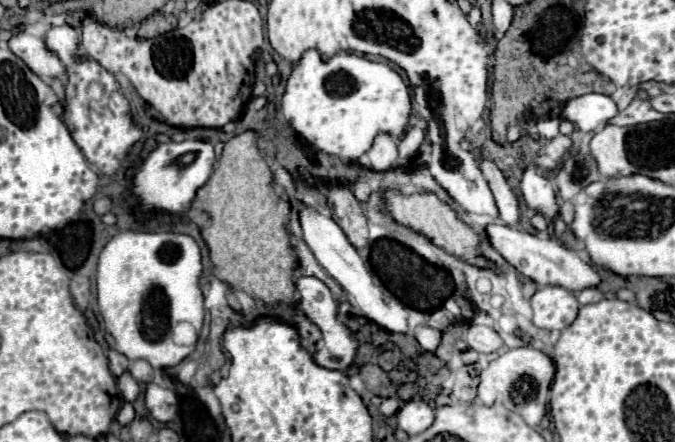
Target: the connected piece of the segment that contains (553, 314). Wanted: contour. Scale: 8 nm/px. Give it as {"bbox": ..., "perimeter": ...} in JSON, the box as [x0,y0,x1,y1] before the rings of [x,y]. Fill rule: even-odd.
{"bbox":[532,287,578,331],"perimeter":[[[544,287],[532,297],[534,325],[546,331],[564,329],[578,317],[578,301],[572,291],[564,287]]]}

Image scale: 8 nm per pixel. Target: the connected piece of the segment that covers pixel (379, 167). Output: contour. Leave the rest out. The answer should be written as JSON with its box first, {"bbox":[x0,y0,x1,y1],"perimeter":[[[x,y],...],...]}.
{"bbox":[356,133,398,172],"perimeter":[[[378,133],[374,145],[356,161],[366,169],[381,172],[396,167],[398,159],[398,141],[390,133]]]}

